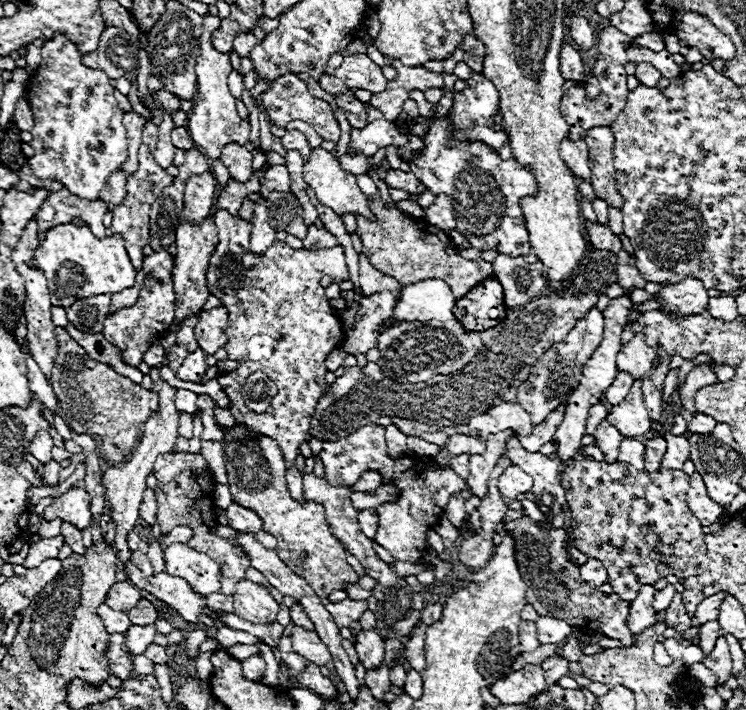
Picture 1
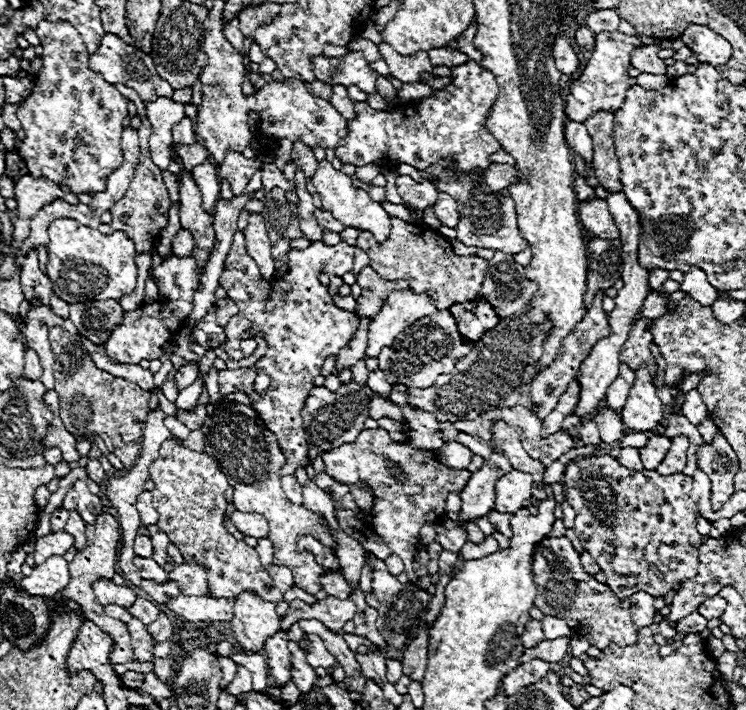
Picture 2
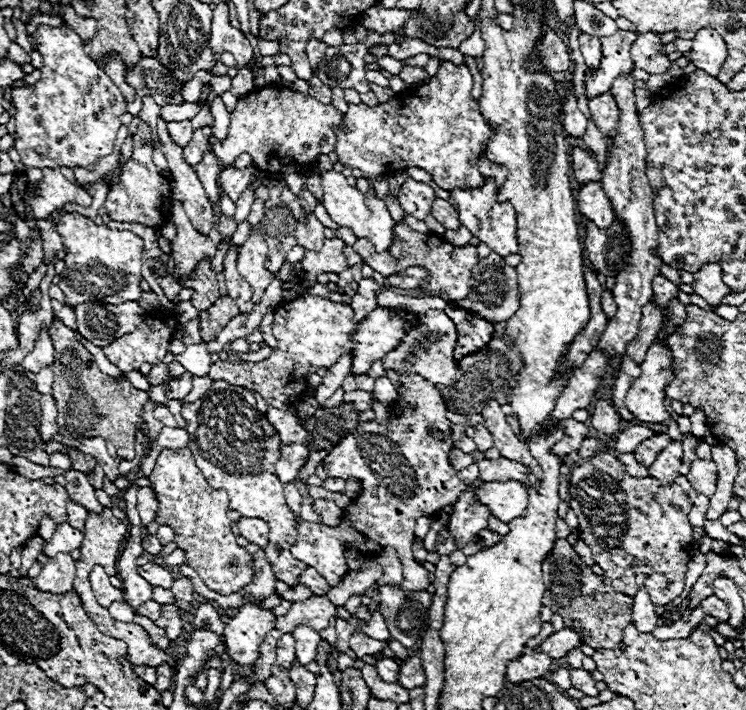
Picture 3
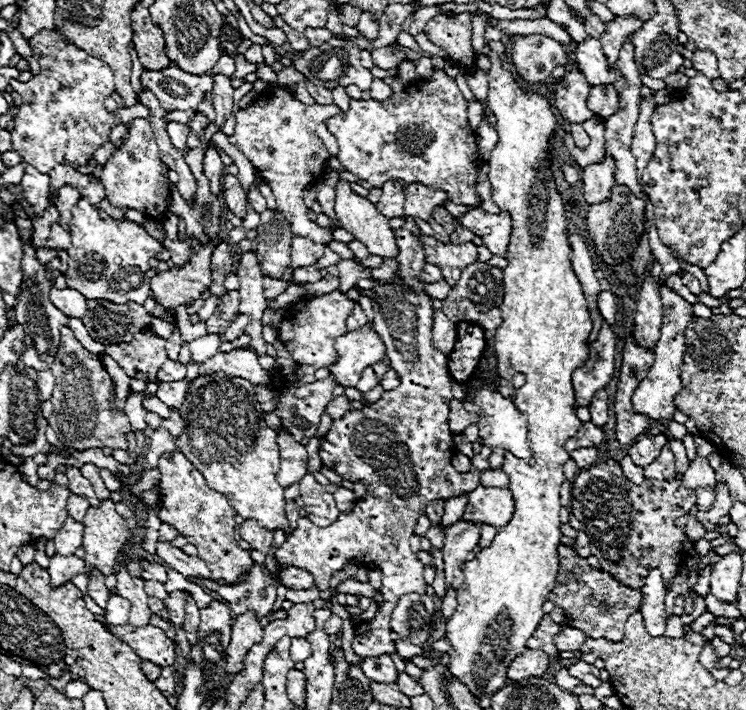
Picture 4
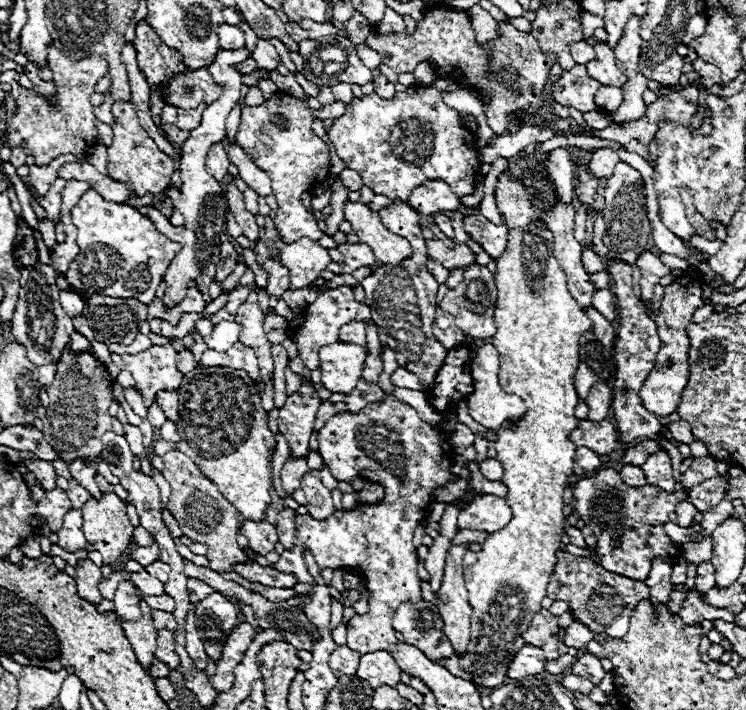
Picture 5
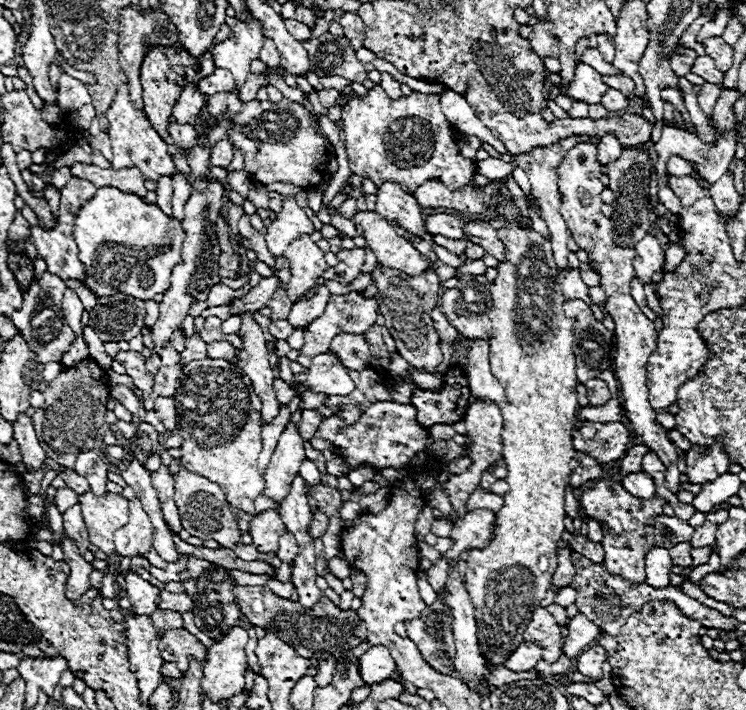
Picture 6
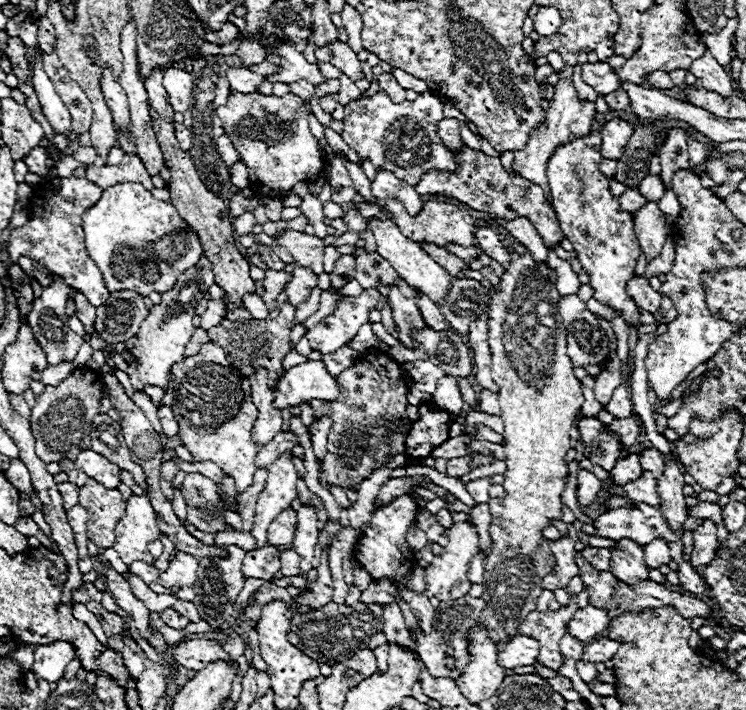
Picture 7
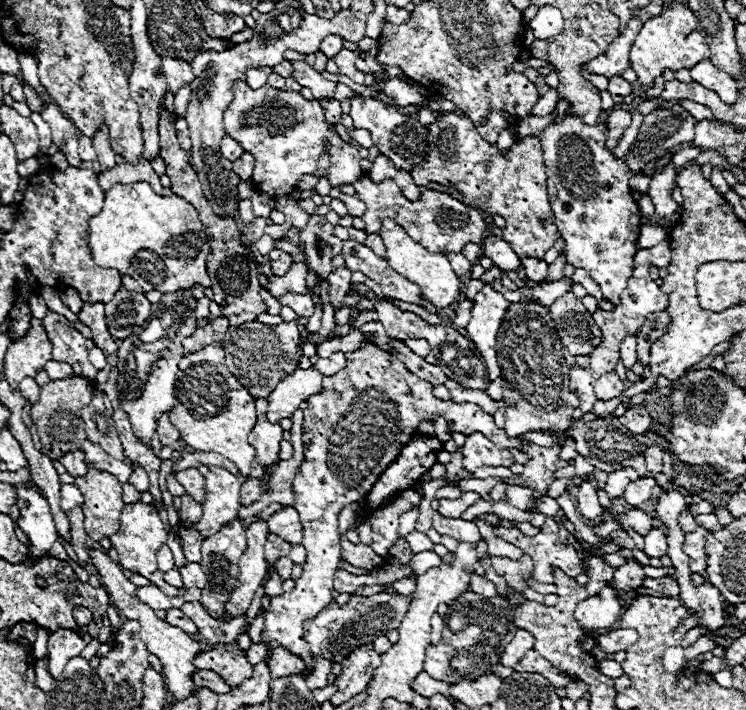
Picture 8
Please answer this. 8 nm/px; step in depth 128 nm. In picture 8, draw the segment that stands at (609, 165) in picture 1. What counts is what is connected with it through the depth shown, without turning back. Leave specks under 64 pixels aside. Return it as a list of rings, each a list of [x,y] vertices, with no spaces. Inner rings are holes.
[[[612,76],[612,78],[610,78],[610,84],[608,84],[608,92],[612,94],[614,102],[620,104],[622,98],[632,92],[632,84],[626,82],[622,76]]]

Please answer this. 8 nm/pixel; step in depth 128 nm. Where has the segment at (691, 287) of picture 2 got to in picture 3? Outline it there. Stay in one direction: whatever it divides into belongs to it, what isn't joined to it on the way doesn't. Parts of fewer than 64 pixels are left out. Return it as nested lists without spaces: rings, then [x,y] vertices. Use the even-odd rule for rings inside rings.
[[[720,262],[716,264],[706,264],[704,268],[700,268],[696,274],[694,274],[696,282],[694,282],[694,292],[698,296],[702,296],[708,304],[720,304],[722,298],[726,294],[730,294],[730,286],[726,286],[722,282],[722,268],[720,268]]]

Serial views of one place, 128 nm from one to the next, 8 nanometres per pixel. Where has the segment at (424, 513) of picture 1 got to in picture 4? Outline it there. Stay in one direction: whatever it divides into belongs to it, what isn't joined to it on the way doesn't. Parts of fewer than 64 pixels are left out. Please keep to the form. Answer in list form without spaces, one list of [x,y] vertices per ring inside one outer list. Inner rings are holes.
[[[404,218],[404,226],[396,230],[396,242],[400,246],[400,254],[396,256],[398,260],[398,276],[396,280],[402,286],[374,286],[374,330],[382,336],[388,348],[388,360],[390,368],[396,370],[400,376],[400,386],[384,392],[384,396],[370,404],[364,406],[362,410],[348,410],[340,420],[334,420],[328,434],[322,440],[320,446],[320,458],[324,466],[340,474],[344,480],[358,482],[362,480],[368,486],[368,494],[364,500],[356,502],[352,512],[342,514],[334,524],[326,528],[314,526],[308,518],[298,520],[298,528],[288,536],[288,540],[276,550],[276,562],[278,564],[288,564],[296,566],[302,570],[308,570],[312,574],[314,584],[318,590],[328,590],[330,588],[330,576],[336,570],[342,570],[348,562],[356,560],[364,566],[374,566],[382,574],[382,602],[376,616],[368,622],[362,622],[356,626],[356,636],[352,640],[352,648],[360,658],[366,658],[368,654],[394,654],[396,646],[394,640],[390,638],[390,614],[398,602],[400,596],[404,594],[426,594],[428,584],[424,582],[424,564],[416,558],[416,554],[410,550],[410,538],[414,536],[414,526],[418,522],[420,510],[424,514],[424,508],[432,500],[448,500],[454,496],[460,496],[464,492],[472,492],[480,484],[480,474],[477,471],[456,472],[452,466],[452,456],[454,456],[454,442],[452,442],[452,432],[448,428],[448,404],[452,400],[452,384],[450,384],[450,374],[448,374],[448,358],[432,346],[432,318],[434,318],[434,308],[432,308],[432,298],[424,294],[426,282],[420,282],[420,274],[426,264],[424,248],[418,242],[420,230],[414,222],[414,218]],[[408,288],[408,290],[404,290]],[[390,338],[396,340],[396,348],[390,348]]]

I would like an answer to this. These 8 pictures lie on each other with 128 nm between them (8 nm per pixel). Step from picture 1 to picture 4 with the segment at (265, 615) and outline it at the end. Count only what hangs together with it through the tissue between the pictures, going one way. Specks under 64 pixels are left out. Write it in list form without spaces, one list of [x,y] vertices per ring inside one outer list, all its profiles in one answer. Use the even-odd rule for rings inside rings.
[[[246,612],[238,616],[232,624],[232,640],[228,646],[228,660],[226,660],[226,674],[240,672],[242,660],[248,654],[250,646],[262,640],[262,626],[258,624],[254,612]]]

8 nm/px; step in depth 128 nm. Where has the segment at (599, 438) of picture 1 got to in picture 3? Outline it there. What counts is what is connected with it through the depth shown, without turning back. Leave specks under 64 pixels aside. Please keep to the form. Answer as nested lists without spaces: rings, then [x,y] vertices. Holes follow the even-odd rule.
[[[596,400],[592,406],[592,428],[604,434],[614,434],[620,430],[620,416],[608,400]]]

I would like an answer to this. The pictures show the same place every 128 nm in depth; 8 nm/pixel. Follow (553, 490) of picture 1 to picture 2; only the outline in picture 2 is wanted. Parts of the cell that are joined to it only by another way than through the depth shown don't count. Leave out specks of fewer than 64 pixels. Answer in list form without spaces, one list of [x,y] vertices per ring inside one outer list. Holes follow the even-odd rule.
[[[498,420],[498,422],[492,424],[492,440],[490,440],[490,444],[492,444],[492,448],[496,452],[504,452],[506,454],[506,458],[510,460],[514,470],[524,470],[524,472],[528,472],[532,476],[544,474],[546,466],[540,460],[534,460],[534,458],[530,458],[526,454],[526,450],[520,444],[518,434],[506,422]]]

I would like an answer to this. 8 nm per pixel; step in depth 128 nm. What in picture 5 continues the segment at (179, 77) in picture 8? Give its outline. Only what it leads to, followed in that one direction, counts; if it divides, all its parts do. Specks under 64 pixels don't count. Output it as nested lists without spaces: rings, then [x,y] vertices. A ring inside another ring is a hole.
[[[198,104],[196,108],[190,108],[190,110],[184,110],[184,108],[176,108],[178,110],[178,124],[184,128],[184,130],[194,130],[200,120],[202,120],[202,112],[204,112],[204,104]]]

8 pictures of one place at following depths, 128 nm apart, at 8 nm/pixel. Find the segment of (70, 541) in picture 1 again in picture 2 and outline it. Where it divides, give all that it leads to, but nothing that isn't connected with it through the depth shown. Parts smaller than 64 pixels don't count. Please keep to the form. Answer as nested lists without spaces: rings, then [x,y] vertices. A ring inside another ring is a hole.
[[[70,512],[64,530],[68,530],[68,534],[74,536],[74,540],[76,540],[74,548],[76,550],[82,550],[86,546],[86,522],[80,518],[78,512]]]

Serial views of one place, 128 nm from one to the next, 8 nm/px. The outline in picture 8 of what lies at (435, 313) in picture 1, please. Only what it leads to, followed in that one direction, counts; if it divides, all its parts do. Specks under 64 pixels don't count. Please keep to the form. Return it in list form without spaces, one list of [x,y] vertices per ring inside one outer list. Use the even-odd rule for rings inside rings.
[[[298,368],[294,374],[284,378],[276,386],[276,390],[268,396],[268,422],[280,422],[282,418],[290,418],[292,412],[298,408],[300,402],[304,402],[310,394],[320,392],[322,388],[322,374],[318,374],[314,368],[302,370]]]

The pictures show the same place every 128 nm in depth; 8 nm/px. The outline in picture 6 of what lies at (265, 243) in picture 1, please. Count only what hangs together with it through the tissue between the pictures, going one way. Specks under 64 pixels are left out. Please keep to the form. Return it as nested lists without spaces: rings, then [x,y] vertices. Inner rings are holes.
[[[244,312],[242,318],[244,322],[240,332],[244,336],[244,350],[240,354],[238,366],[242,368],[244,374],[248,374],[248,378],[252,380],[254,392],[262,400],[262,422],[270,424],[278,416],[280,406],[274,394],[274,374],[268,362],[266,340],[264,340],[262,328],[254,322],[250,312]]]

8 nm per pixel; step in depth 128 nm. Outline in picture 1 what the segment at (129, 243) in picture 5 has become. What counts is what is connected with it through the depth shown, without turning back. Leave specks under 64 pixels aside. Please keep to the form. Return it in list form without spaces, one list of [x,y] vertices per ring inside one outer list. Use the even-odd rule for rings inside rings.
[[[72,222],[54,226],[46,232],[34,254],[34,266],[40,266],[48,278],[52,304],[64,308],[88,296],[122,292],[124,288],[132,288],[136,280],[134,266],[120,234],[110,238],[96,238],[88,226],[76,226]]]

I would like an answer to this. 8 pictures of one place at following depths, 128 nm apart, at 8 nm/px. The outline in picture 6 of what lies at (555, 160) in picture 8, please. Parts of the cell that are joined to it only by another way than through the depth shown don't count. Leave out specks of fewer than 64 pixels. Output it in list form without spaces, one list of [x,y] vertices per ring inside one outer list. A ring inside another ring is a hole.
[[[580,142],[574,148],[570,148],[560,166],[556,168],[558,176],[558,190],[562,198],[562,216],[566,220],[566,226],[576,240],[576,244],[588,252],[588,262],[592,264],[592,270],[600,274],[600,288],[606,292],[606,310],[614,318],[616,324],[616,358],[614,358],[614,374],[620,382],[622,390],[622,404],[624,404],[624,420],[628,420],[628,426],[632,424],[632,430],[642,436],[644,444],[658,454],[658,458],[666,466],[666,480],[664,486],[678,494],[680,488],[680,472],[678,472],[678,448],[668,440],[668,434],[664,428],[656,424],[656,412],[648,404],[648,390],[646,390],[646,362],[652,350],[656,348],[656,328],[654,322],[648,320],[638,304],[634,302],[630,294],[630,280],[634,278],[634,248],[620,248],[614,244],[614,224],[608,216],[602,214],[602,182],[600,182],[600,162],[596,160],[598,148],[590,142]]]

